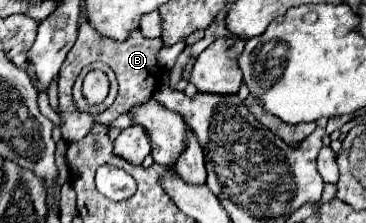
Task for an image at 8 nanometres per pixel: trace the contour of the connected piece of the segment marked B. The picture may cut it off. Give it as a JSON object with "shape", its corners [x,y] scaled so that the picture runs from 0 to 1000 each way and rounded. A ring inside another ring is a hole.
{"shape":[[[224,99],[224,108],[219,108],[219,143],[213,143],[213,179],[208,179],[208,197],[197,206],[197,224],[186,233],[186,251],[180,251],[175,287],[169,287],[169,314],[164,314],[164,332],[158,332],[164,502],[169,502],[169,520],[175,520],[169,619],[175,619],[180,637],[202,637],[202,628],[219,628],[224,610],[235,610],[235,592],[251,574],[251,529],[235,529],[235,511],[213,502],[208,475],[202,475],[202,457],[197,457],[197,377],[202,377],[202,359],[213,350],[219,314],[224,314],[235,287],[262,278],[262,269],[279,269],[279,278],[290,278],[290,287],[317,323],[317,341],[322,341],[322,386],[328,386],[328,395],[322,395],[322,430],[317,430],[311,466],[306,466],[295,493],[284,493],[279,511],[268,511],[268,529],[262,529],[273,556],[301,556],[301,547],[311,547],[328,511],[350,502],[355,484],[366,484],[366,475],[377,475],[377,466],[388,466],[388,457],[399,457],[399,448],[410,448],[410,439],[421,430],[421,404],[426,404],[426,395],[421,395],[421,377],[410,386],[410,350],[415,350],[421,332],[432,332],[432,350],[443,341],[443,314],[437,314],[437,296],[432,296],[432,233],[443,224],[443,206],[448,206],[448,197],[443,197],[443,170],[393,170],[383,135],[355,143],[355,161],[350,161],[344,179],[333,179],[333,188],[322,188],[322,179],[295,179],[290,161],[273,161],[273,152],[251,126],[251,108]]]}

